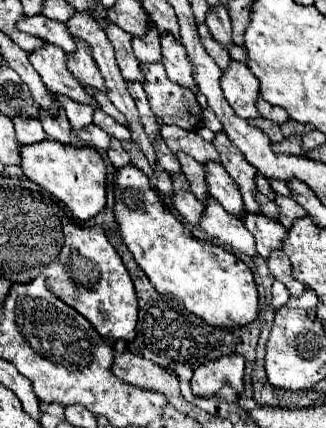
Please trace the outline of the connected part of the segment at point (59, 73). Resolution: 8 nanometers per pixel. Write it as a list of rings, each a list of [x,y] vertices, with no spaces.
[[[48,43],[48,45],[44,45],[42,49],[32,51],[28,57],[30,57],[32,67],[40,73],[44,85],[46,85],[52,93],[56,93],[56,95],[66,95],[66,97],[70,97],[72,101],[78,101],[78,103],[82,103],[82,105],[88,103],[88,105],[94,107],[94,109],[100,107],[98,101],[96,101],[94,97],[90,97],[90,95],[84,91],[82,83],[78,83],[76,77],[70,73],[70,69],[68,69],[68,65],[66,65],[66,53],[64,53],[64,49]]]

